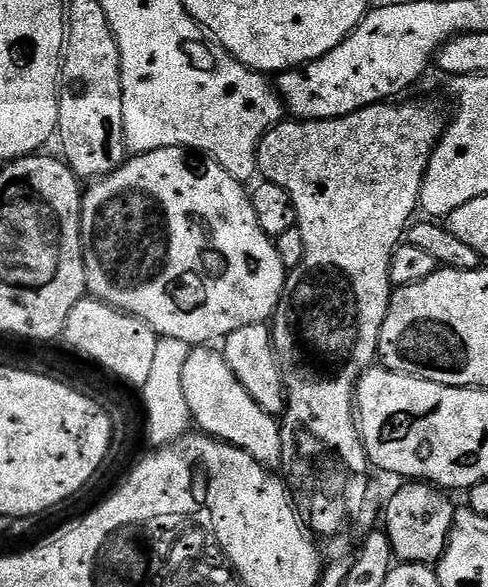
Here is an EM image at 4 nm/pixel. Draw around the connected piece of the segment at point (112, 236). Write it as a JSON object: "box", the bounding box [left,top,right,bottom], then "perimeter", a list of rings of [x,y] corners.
{"box":[82,146,287,348],"perimeter":[[[184,146],[160,148],[147,154],[135,154],[127,157],[126,163],[116,172],[91,181],[82,195],[82,251],[84,252],[84,272],[86,289],[89,297],[99,302],[107,302],[123,314],[133,314],[142,322],[147,322],[155,334],[164,338],[175,338],[189,342],[191,347],[198,348],[203,344],[214,344],[214,341],[225,340],[237,329],[249,325],[262,326],[273,319],[276,308],[282,299],[282,289],[286,287],[287,271],[280,264],[272,239],[256,224],[256,212],[250,203],[250,194],[243,183],[238,182],[221,164],[212,158],[199,156]]]}

